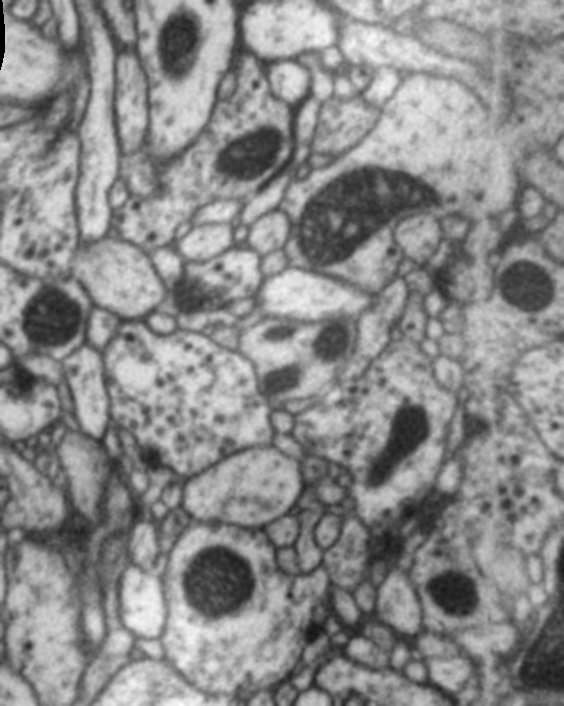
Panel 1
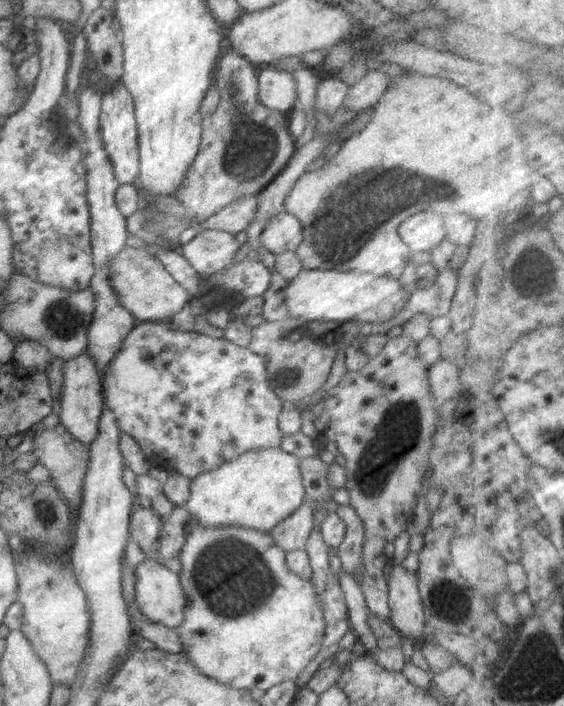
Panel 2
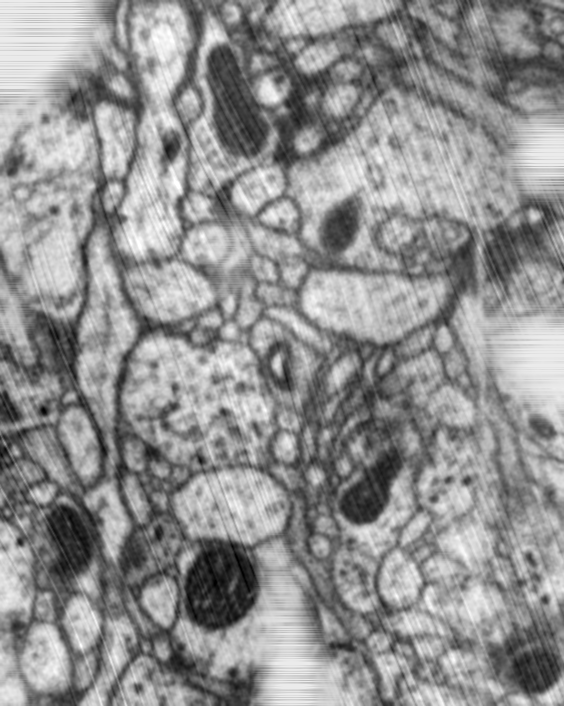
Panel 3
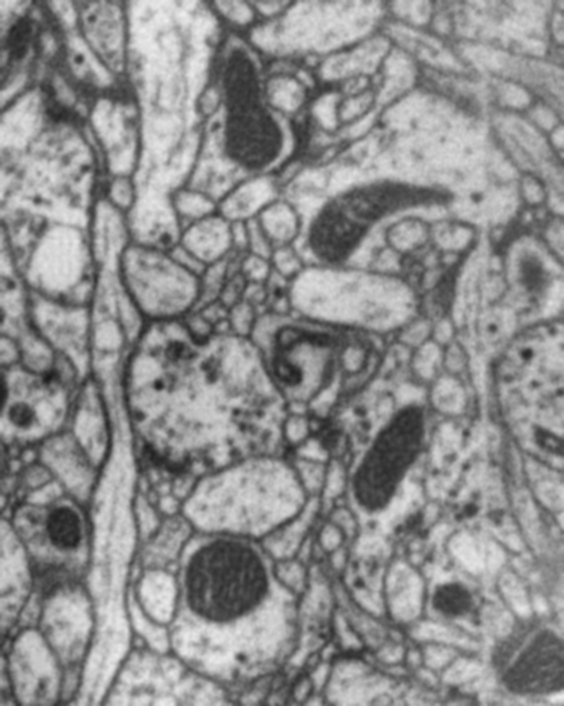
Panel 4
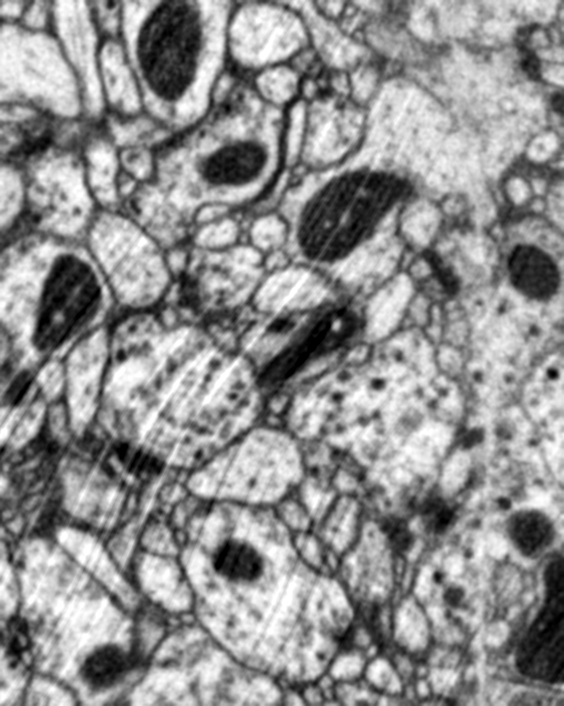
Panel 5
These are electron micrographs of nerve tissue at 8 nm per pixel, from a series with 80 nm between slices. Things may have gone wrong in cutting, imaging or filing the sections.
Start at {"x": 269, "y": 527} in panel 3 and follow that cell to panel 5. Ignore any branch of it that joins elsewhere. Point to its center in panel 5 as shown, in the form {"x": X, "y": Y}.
{"x": 253, "y": 472}

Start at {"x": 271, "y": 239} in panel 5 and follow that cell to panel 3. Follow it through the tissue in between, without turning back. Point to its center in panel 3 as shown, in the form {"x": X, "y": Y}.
{"x": 282, "y": 215}

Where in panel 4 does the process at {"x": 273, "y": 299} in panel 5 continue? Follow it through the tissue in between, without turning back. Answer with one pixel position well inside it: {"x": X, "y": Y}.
{"x": 378, "y": 304}

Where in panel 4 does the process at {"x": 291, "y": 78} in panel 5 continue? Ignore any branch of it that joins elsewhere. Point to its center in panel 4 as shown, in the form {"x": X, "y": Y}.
{"x": 284, "y": 93}

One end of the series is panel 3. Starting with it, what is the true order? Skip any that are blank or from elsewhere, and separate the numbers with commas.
3, 4, 2, 1, 5

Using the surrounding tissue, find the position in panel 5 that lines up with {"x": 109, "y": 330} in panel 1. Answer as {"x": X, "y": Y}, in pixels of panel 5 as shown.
{"x": 121, "y": 323}

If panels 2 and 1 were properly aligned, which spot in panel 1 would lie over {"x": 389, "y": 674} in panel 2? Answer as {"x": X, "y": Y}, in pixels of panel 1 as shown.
{"x": 375, "y": 664}

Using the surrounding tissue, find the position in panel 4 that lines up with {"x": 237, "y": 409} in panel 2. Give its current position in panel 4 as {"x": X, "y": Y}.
{"x": 245, "y": 408}

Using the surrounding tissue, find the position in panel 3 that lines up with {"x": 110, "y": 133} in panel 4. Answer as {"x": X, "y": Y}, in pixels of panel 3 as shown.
{"x": 108, "y": 126}

